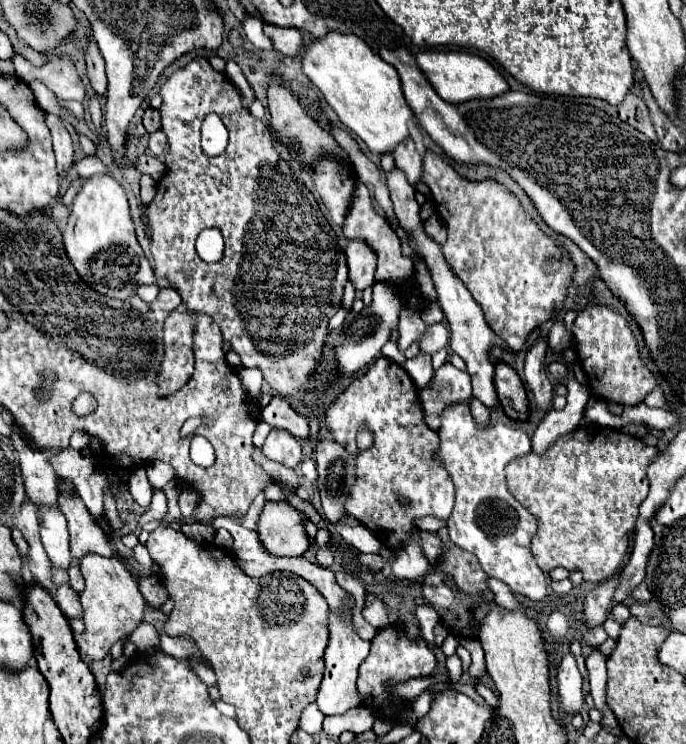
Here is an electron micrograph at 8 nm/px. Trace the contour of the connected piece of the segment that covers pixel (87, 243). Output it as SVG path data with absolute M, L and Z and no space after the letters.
M96 174L82 180L82 190L72 204L68 226L62 236L68 258L78 274L100 294L126 300L134 296L140 284L156 284L154 270L134 234L126 192L112 176Z

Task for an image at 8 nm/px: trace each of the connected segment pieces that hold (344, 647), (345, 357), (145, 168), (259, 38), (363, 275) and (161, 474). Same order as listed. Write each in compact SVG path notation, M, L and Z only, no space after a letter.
M344 602L342 612L330 612L328 616L328 630L330 630L330 642L326 646L324 652L324 678L318 690L318 698L316 704L322 710L322 714L344 714L346 710L362 704L358 690L356 690L356 678L358 678L358 666L364 662L364 658L370 652L370 642L362 640L354 628L352 622L352 614L354 614L354 604L352 602Z
M376 282L372 286L372 304L364 306L360 312L352 312L350 316L346 316L344 324L338 330L330 332L328 344L336 348L338 370L342 376L350 376L352 372L358 372L362 366L370 364L374 358L380 356L382 346L390 340L392 332L398 330L400 310L402 310L402 302L396 288L392 288L390 284Z
M148 154L138 156L136 162L134 162L134 166L136 166L142 174L150 174L156 182L160 180L160 174L164 174L164 164L162 164L156 156L148 156Z
M248 16L246 22L244 22L244 34L246 38L258 48L258 50L268 50L268 52L276 52L272 40L262 32L262 20L260 18L252 18Z
M348 240L346 242L346 258L350 280L354 282L356 290L364 290L374 284L376 272L376 252L364 240Z
M160 460L150 462L150 464L146 466L146 472L148 472L148 480L150 480L150 484L152 484L154 488L164 488L166 482L176 480L174 468L172 468L170 464L166 464L166 462L160 462Z

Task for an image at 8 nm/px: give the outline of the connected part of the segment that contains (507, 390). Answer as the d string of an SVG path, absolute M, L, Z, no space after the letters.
M506 362L496 364L494 386L498 392L498 400L502 408L506 410L506 414L516 420L526 420L526 412L528 412L526 388L510 364Z

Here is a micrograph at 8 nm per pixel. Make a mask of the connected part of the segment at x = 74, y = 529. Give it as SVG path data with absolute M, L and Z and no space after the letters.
M58 480L58 506L68 520L72 558L78 560L88 552L112 556L108 538L104 538L106 532L94 522L82 498L76 494L74 484L68 480Z

